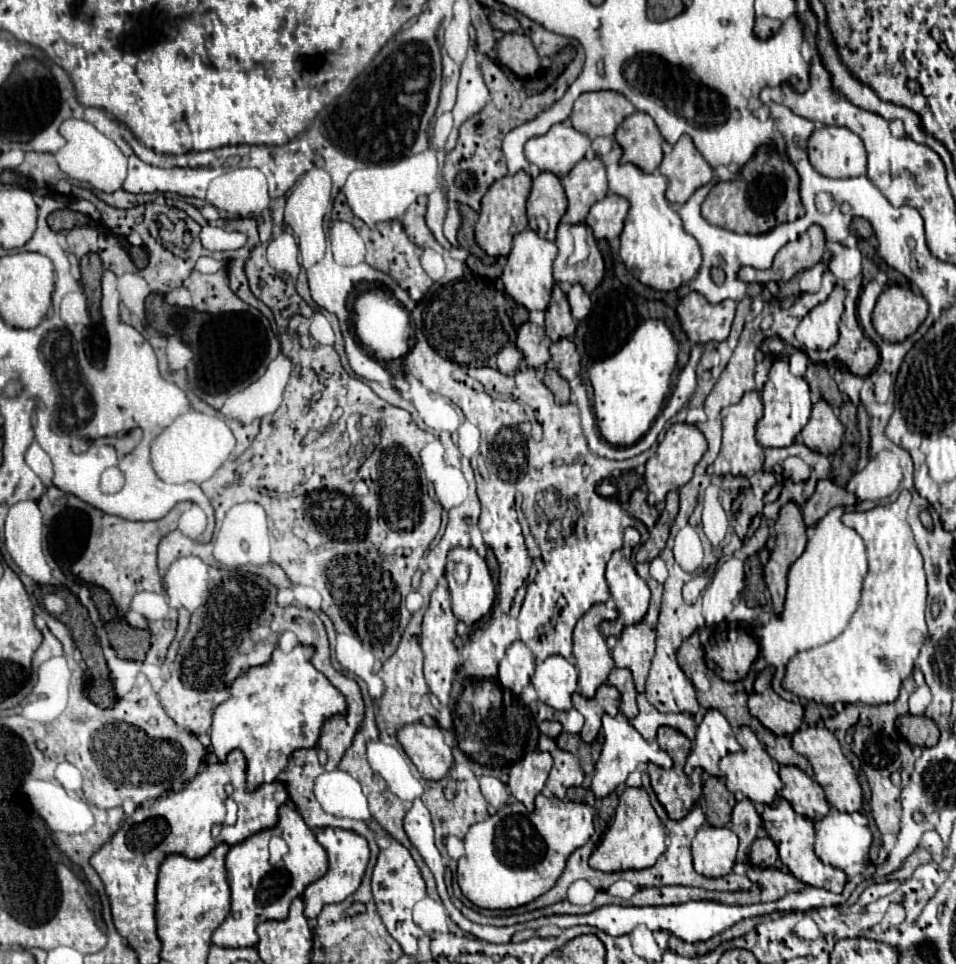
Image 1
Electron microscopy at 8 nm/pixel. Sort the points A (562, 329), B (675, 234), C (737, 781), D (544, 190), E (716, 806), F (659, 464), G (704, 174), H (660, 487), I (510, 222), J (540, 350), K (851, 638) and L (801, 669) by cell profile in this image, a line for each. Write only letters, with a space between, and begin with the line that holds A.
A
B
C
D
E
F H
G
I
J
K L

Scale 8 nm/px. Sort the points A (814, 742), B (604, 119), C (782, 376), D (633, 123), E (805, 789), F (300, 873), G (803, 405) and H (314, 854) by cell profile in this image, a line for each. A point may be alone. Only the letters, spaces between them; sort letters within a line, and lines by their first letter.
A
B
C G
D
E
F H

